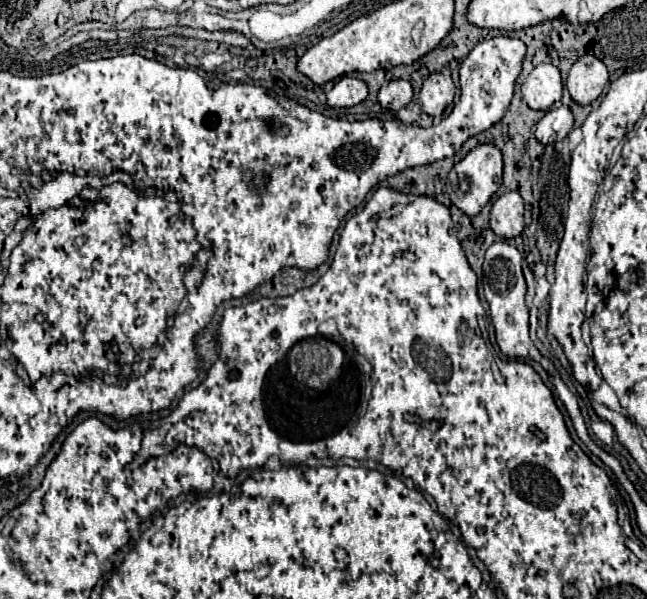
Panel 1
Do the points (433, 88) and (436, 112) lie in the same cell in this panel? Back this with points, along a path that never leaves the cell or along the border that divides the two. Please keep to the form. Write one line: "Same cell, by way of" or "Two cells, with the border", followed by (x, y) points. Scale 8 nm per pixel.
Same cell, by way of (439, 100)

